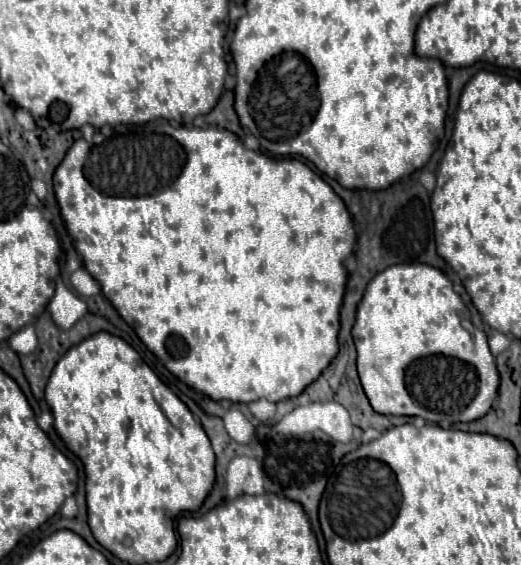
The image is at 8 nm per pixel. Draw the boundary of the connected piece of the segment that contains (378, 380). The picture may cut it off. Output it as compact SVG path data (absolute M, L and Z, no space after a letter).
M395 264L367 284L351 334L357 348L359 380L375 412L419 416L433 424L473 422L489 412L497 396L499 374L489 352L487 334L469 319L459 320L451 306L463 306L459 294L453 292L451 280L429 264Z

